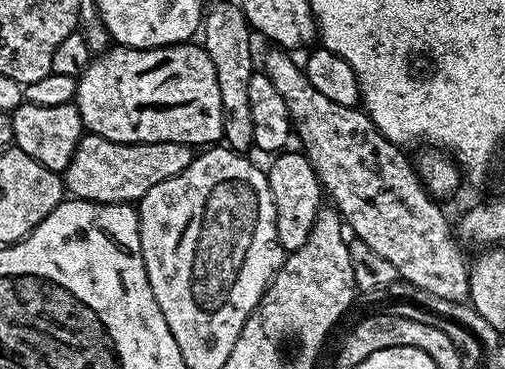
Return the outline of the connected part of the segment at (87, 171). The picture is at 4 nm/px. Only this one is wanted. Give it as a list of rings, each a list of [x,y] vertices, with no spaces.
[[[83,134],[64,172],[64,187],[75,199],[86,203],[134,205],[160,181],[176,177],[192,165],[196,151],[191,144],[176,141],[113,143],[99,135]]]

